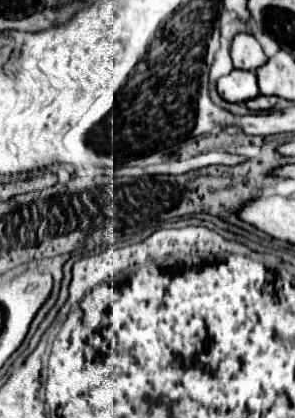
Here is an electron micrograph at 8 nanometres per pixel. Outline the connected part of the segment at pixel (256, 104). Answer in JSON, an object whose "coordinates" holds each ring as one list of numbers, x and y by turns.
{"coordinates":[[258,95,258,99,250,99,246,105,248,105,248,109,252,109,252,111,270,111,276,103,278,103,276,97]]}

